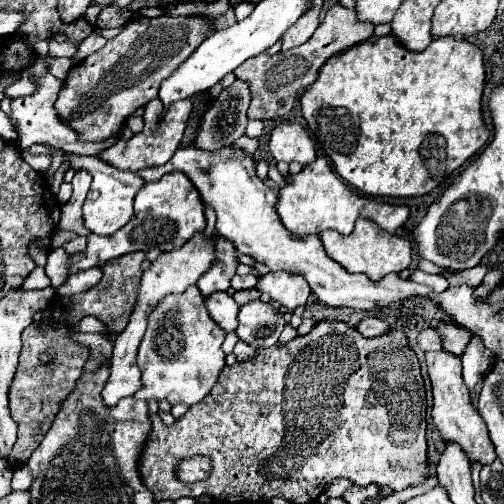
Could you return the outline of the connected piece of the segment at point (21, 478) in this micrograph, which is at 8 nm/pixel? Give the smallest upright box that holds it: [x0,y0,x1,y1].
[11,466,31,490]

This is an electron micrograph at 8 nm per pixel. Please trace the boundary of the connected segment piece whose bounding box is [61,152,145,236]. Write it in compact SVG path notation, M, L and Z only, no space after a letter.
M61 152L61 162L69 162L73 170L87 170L93 176L91 190L83 204L83 220L91 232L99 236L111 236L133 218L133 198L143 188L143 178L139 178L137 174L121 172L119 168L101 160L99 156L75 156L69 152Z

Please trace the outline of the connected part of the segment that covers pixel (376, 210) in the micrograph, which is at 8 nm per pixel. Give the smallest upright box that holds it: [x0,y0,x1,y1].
[277,156,409,238]

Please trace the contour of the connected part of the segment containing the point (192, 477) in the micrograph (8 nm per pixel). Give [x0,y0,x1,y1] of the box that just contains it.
[177,456,211,482]

